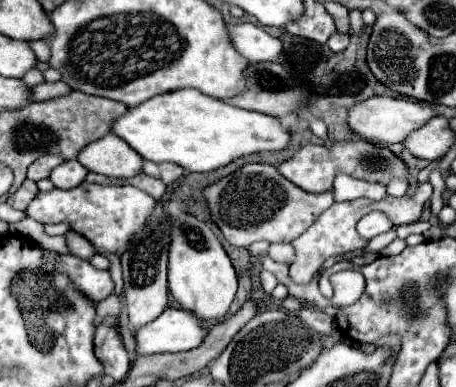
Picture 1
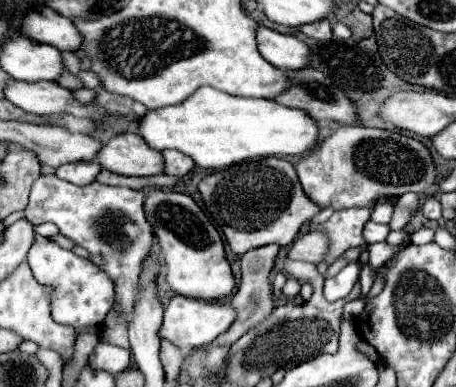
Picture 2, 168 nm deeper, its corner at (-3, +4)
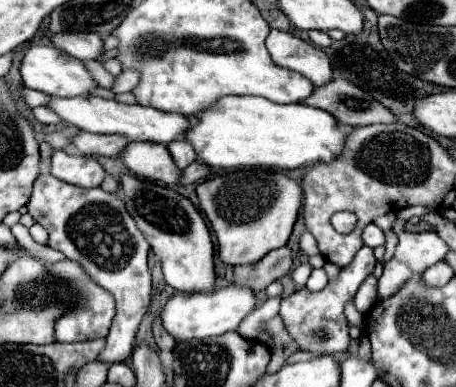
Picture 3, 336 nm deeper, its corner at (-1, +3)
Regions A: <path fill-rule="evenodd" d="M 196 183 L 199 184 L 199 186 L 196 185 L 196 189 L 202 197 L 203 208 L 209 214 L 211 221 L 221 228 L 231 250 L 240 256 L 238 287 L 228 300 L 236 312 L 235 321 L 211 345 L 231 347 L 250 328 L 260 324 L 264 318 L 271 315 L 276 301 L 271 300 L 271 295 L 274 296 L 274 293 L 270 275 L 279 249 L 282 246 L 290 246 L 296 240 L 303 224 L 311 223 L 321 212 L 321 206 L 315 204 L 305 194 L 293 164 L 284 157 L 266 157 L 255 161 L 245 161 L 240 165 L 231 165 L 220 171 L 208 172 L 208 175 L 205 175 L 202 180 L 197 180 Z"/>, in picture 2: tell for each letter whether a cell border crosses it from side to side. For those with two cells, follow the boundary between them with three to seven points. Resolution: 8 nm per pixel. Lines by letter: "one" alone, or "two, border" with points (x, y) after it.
A: two, border (279, 247), (275, 243), (267, 243), (258, 247), (252, 247), (241, 257)

